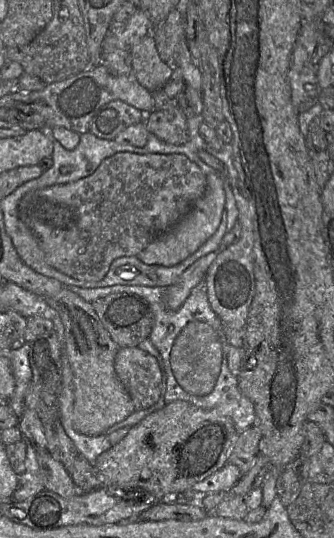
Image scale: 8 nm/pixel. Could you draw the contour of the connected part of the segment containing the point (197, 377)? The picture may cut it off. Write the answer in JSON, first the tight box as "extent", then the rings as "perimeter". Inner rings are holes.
{"extent":[112,280,256,432],"perimeter":[[[205,280],[193,288],[188,298],[177,310],[169,310],[164,303],[164,287],[141,285],[113,285],[112,293],[133,293],[145,299],[154,316],[149,340],[159,352],[161,367],[166,374],[164,400],[187,402],[201,409],[214,409],[228,416],[237,432],[256,425],[252,402],[239,388],[237,376],[227,365],[228,343],[223,324],[212,310],[206,292]]]}

